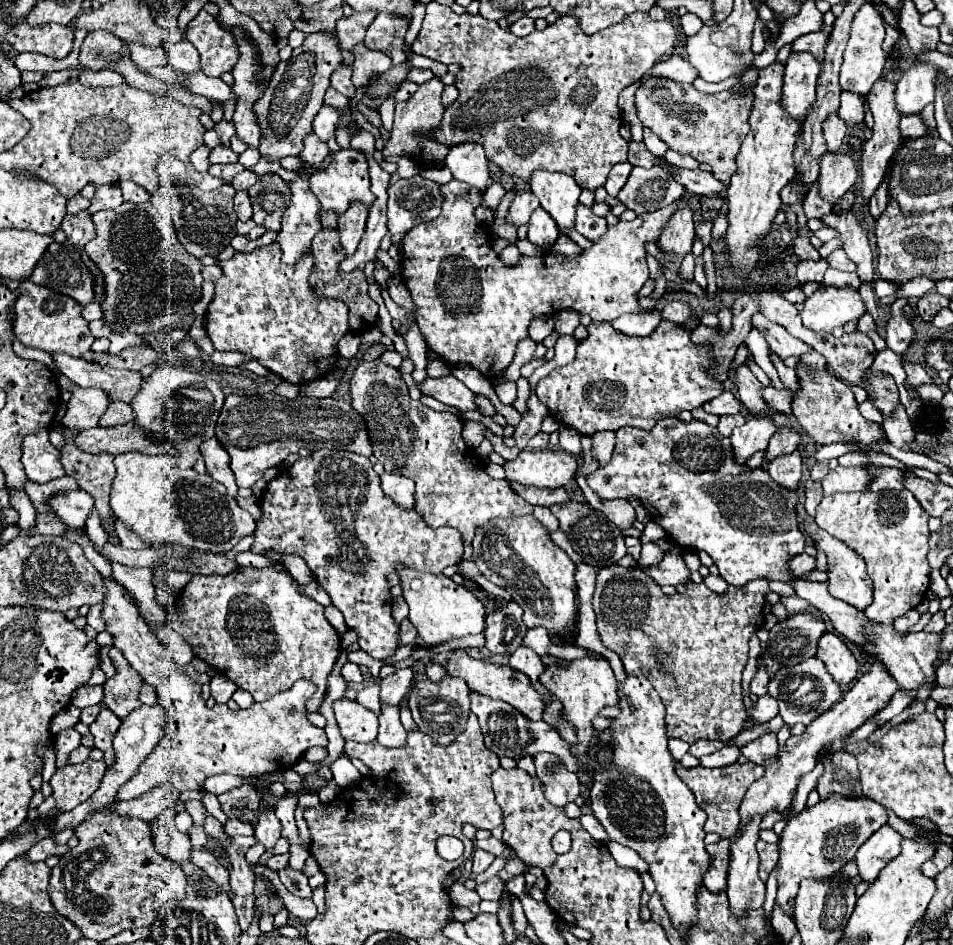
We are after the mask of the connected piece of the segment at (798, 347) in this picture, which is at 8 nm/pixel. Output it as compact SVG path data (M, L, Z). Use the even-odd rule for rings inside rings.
M758 314L758 316L752 318L752 326L760 328L760 330L766 330L766 340L768 340L770 348L772 348L782 360L788 358L788 356L800 358L800 356L804 356L806 352L812 350L808 344L804 344L802 340L790 336L782 326L770 322L770 320L764 318L762 314Z

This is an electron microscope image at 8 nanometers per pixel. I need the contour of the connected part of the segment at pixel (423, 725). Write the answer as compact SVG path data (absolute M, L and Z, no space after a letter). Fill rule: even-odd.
M452 676L440 682L430 682L426 678L426 680L416 682L410 694L408 706L410 706L414 722L418 724L418 730L426 732L434 740L434 744L448 746L456 740L458 734L466 730L466 720L470 716L470 688L464 680L452 678Z

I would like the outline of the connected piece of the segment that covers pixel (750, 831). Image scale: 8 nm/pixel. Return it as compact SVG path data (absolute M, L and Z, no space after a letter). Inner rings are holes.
M760 816L744 828L744 832L730 846L730 872L728 872L728 900L730 912L740 918L748 910L756 910L764 904L766 884L758 876L756 840L760 832Z

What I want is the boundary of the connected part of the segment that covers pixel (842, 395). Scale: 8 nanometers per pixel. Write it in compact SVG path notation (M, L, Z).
M804 366L796 368L802 390L794 394L792 400L792 412L796 416L796 420L800 422L802 430L816 442L816 444L832 444L832 442L844 442L850 444L856 452L874 452L874 444L888 444L886 432L880 424L866 420L860 412L858 412L858 402L854 398L854 394L850 392L850 388L838 380L836 376L832 376L830 372L814 372L808 370Z

